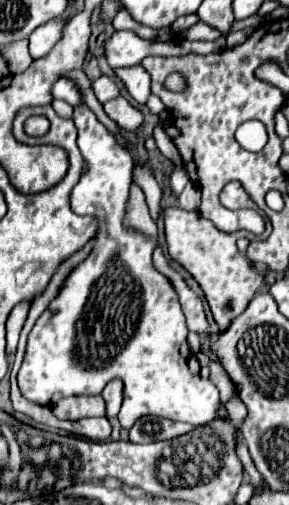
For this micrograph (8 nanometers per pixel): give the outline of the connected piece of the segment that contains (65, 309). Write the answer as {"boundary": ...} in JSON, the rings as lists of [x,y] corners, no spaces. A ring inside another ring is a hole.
{"boundary":[[[88,106],[74,108],[74,124],[78,128],[80,152],[88,162],[88,172],[82,174],[80,182],[74,186],[70,204],[76,214],[88,214],[96,218],[96,244],[88,258],[66,276],[56,298],[36,320],[28,336],[22,368],[18,372],[20,390],[28,400],[52,406],[68,396],[100,394],[110,380],[120,378],[124,382],[124,398],[117,418],[124,429],[129,430],[136,420],[148,414],[188,422],[192,426],[210,424],[222,406],[220,394],[212,382],[200,378],[200,362],[186,340],[188,328],[178,294],[172,282],[152,264],[152,252],[158,246],[158,238],[124,226],[134,160],[116,142],[114,134],[98,122],[96,114]]]}

